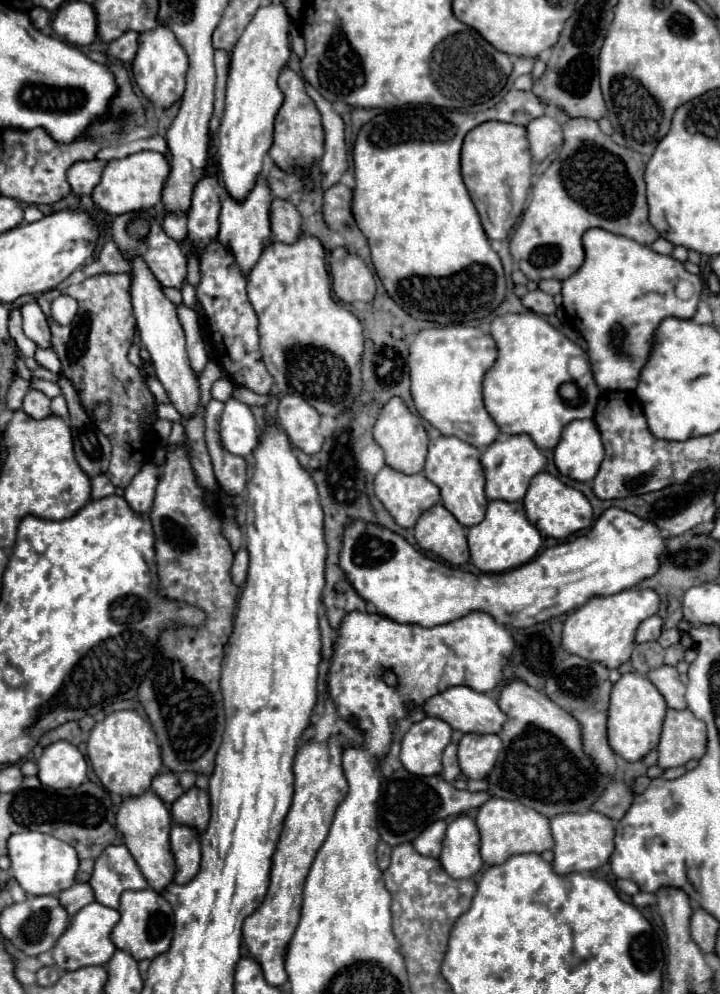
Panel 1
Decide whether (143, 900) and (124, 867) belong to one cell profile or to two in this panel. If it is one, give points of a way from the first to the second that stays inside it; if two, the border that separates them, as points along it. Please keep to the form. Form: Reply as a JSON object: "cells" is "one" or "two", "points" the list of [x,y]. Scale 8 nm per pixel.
{"cells":"two","points":[[117,909],[119,907],[120,897],[122,896],[122,893],[124,891],[141,891],[144,889],[149,889],[150,887]]}

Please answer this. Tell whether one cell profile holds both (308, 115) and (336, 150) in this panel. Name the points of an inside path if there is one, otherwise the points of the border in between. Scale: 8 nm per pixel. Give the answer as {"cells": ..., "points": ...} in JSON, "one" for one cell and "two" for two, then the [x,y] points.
{"cells":"two","points":[[305,82],[308,95],[315,101],[316,107],[321,113],[325,133],[324,152],[318,163]]}

